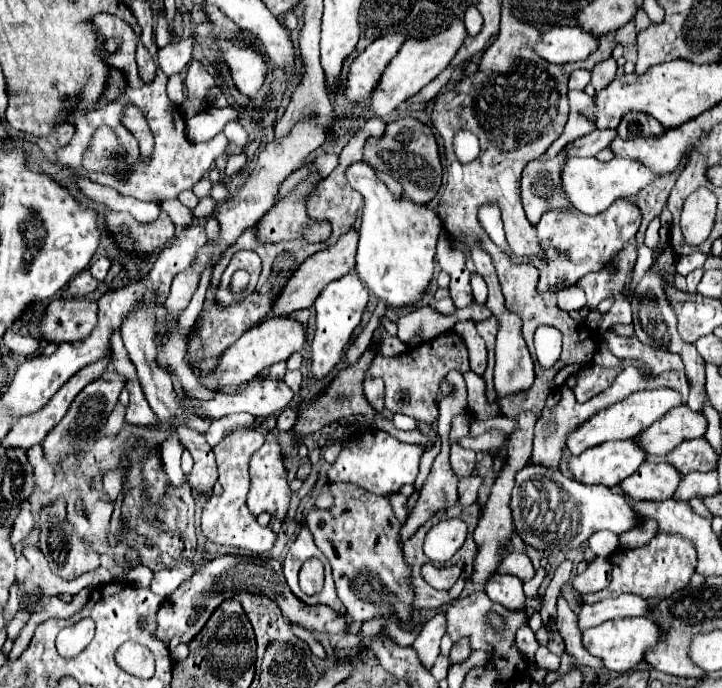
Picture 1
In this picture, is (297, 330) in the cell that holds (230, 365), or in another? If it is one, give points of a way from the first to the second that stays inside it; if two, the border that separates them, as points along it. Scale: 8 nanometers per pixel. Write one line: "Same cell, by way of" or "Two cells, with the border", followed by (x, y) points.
Same cell, by way of (247, 351)

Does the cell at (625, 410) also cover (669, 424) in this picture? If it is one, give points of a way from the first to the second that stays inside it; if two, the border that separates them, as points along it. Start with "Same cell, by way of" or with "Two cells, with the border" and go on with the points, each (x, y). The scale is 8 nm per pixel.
Two cells, with the border (636, 438), (636, 435), (643, 433), (650, 425), (656, 424), (656, 421), (662, 419), (670, 409), (675, 409), (683, 404)

